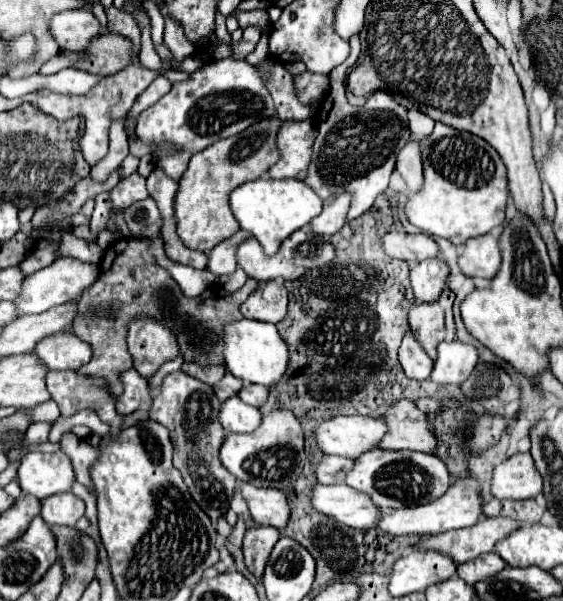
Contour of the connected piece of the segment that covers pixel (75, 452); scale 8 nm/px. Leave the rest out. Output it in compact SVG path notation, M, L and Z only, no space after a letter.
M75 434L73 436L61 436L59 444L61 444L61 450L71 458L73 462L73 468L75 468L75 474L77 474L77 482L83 484L85 488L89 488L91 494L95 494L95 488L93 488L93 482L91 482L91 466L95 464L99 457L99 451L97 448L91 446L89 443L85 443L82 439L78 438Z

